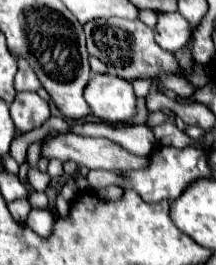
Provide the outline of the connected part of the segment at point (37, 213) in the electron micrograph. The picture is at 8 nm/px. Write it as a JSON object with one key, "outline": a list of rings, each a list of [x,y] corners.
{"outline":[[[32,210],[26,220],[26,226],[32,226],[32,230],[40,238],[48,238],[52,232],[52,226],[54,226],[54,216],[50,210]]]}

